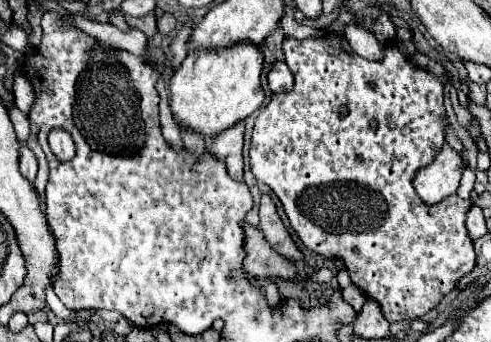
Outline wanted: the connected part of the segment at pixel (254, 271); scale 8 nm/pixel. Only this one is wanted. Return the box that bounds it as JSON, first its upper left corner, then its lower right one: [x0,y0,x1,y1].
[244,223,296,279]

